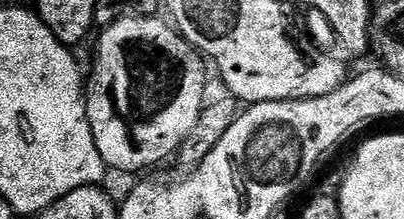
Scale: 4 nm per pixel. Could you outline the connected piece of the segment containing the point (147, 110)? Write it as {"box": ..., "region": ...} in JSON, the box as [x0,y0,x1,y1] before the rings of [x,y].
{"box":[87,17,207,173],"region":[[[159,17],[121,19],[106,26],[99,37],[99,54],[95,57],[95,74],[89,77],[87,118],[101,151],[101,159],[108,170],[124,169],[135,173],[147,169],[174,154],[183,140],[193,131],[205,108],[203,92],[207,89],[204,58],[183,38],[178,29]]]}

